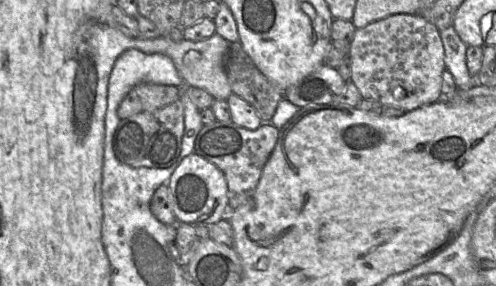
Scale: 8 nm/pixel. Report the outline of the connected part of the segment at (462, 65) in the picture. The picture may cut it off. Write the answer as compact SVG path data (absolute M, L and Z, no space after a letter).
M453 26L440 31L444 47L445 68L449 71L457 85L457 89L472 87L476 83L466 65L467 45L460 39Z

